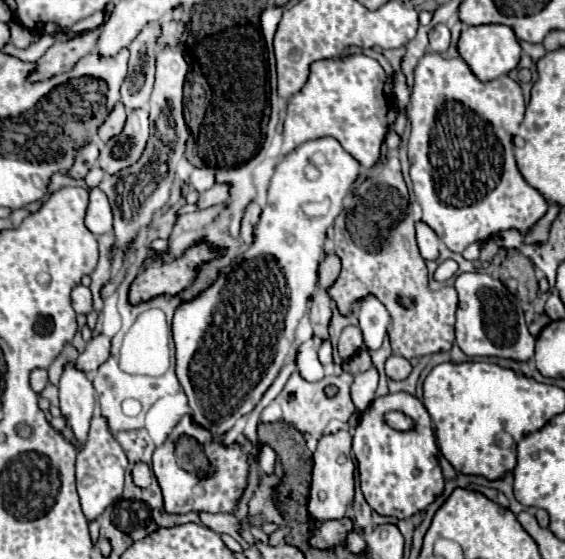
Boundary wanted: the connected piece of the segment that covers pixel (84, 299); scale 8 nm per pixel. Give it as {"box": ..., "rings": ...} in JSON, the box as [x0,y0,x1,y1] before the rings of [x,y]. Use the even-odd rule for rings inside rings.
{"box":[72,285,92,313],"rings":[[[76,285],[72,289],[72,307],[76,313],[88,313],[92,309],[92,295],[90,289],[84,285]]]}

